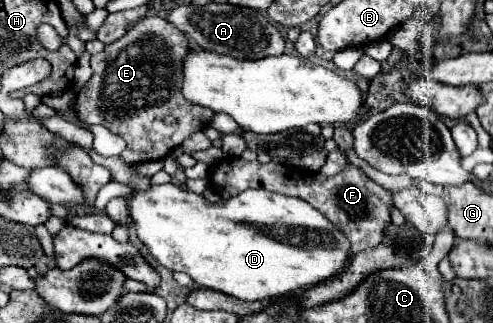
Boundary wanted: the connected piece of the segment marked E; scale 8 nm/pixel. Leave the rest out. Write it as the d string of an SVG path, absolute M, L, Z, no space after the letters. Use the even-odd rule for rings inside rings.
M145 17L133 23L133 27L119 41L105 45L103 53L91 57L93 77L77 95L77 113L85 125L103 125L111 133L127 141L127 147L121 153L121 159L125 163L133 165L133 163L163 159L175 147L179 147L183 139L187 139L195 131L205 129L207 123L213 119L211 109L203 109L201 105L191 105L183 97L183 93L179 93L179 85L183 85L183 57L187 57L187 49L191 49L191 43L167 19Z

